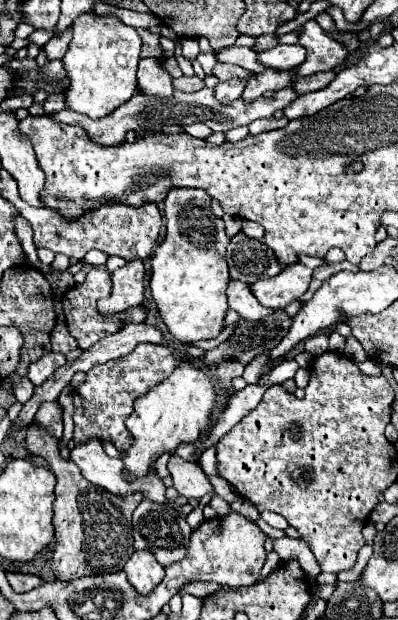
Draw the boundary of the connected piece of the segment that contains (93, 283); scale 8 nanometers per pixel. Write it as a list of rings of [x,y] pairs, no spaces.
[[[92,267],[86,275],[86,281],[68,289],[68,293],[64,295],[62,303],[64,303],[64,313],[66,313],[66,325],[68,325],[68,331],[70,335],[80,343],[80,349],[88,349],[92,347],[96,341],[104,339],[106,335],[110,333],[116,333],[120,327],[120,321],[126,321],[126,323],[142,323],[146,321],[146,309],[143,305],[138,307],[130,307],[126,311],[120,313],[120,315],[108,315],[108,317],[102,317],[98,311],[96,311],[96,301],[100,297],[108,297],[110,295],[110,287],[112,287],[112,281],[110,281],[110,273],[104,269],[104,267]]]

